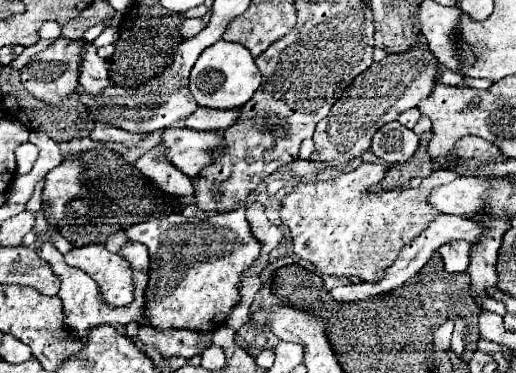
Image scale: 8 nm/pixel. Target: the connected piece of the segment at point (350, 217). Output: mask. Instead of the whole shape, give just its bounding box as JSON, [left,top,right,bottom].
[281,163,459,281]

